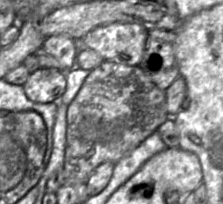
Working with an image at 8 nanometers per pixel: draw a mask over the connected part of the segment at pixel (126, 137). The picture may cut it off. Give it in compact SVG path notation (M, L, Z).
M103 61L91 70L66 113L66 148L64 183L86 183L93 171L104 162L116 163L158 130L168 119L165 90L159 89L139 66Z

